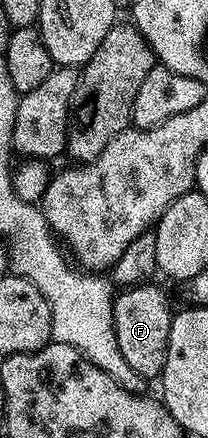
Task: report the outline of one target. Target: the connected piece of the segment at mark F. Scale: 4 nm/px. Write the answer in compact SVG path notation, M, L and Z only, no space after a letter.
M144 281L139 285L129 286L117 294L112 304L113 321L115 323L117 345L126 364L130 365L133 376L152 379L161 374L168 352L170 329L172 328L173 310L164 304L164 295L151 282Z

